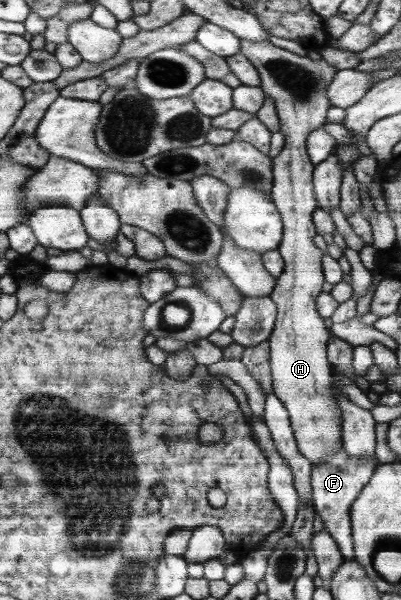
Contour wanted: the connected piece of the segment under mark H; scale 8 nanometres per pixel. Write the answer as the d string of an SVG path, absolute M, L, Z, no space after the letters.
M241 39L241 51L248 60L252 61L254 68L260 73L261 88L265 95L275 104L276 114L280 121L279 133L285 136L285 146L273 160L273 190L272 201L281 212L284 221L284 240L277 247L281 253L285 266L283 272L276 280L270 299L277 305L275 326L269 342L271 357L271 376L273 379L273 394L284 404L288 410L291 428L297 441L299 452L307 457L312 464L325 462L326 458L332 458L334 454L343 449L342 417L340 404L336 394L332 392L334 368L327 358L327 345L331 335L323 317L317 310L317 297L323 292L324 285L324 255L325 252L314 243L317 237L316 224L313 222L314 211L318 207L330 214L331 209L339 207L340 189L343 178L343 170L340 167L339 157L334 153L322 163L314 165L309 159L308 144L306 140L315 130L318 130L328 118L332 109L332 101L329 99L329 87L333 79L340 73L334 66L328 65L325 60L312 61L307 56L300 57L296 53L290 53L268 42L256 42L249 39Z

